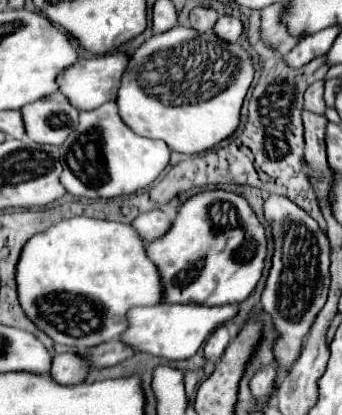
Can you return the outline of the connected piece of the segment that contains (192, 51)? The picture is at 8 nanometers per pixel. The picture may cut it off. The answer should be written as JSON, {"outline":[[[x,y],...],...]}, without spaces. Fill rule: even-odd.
{"outline":[[[177,26],[165,34],[155,34],[131,56],[115,98],[117,114],[135,134],[163,140],[175,152],[197,154],[235,132],[251,80],[253,64],[239,44],[221,42],[211,30],[201,36],[191,28]],[[141,70],[157,72],[157,92],[149,78],[147,84],[141,80]]]}

